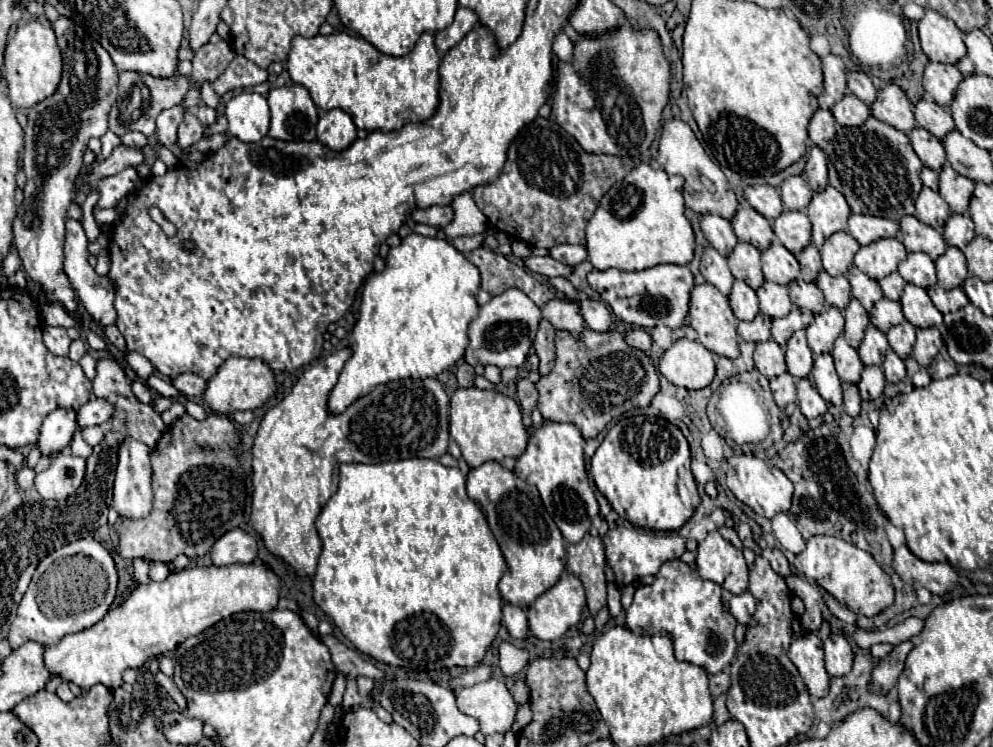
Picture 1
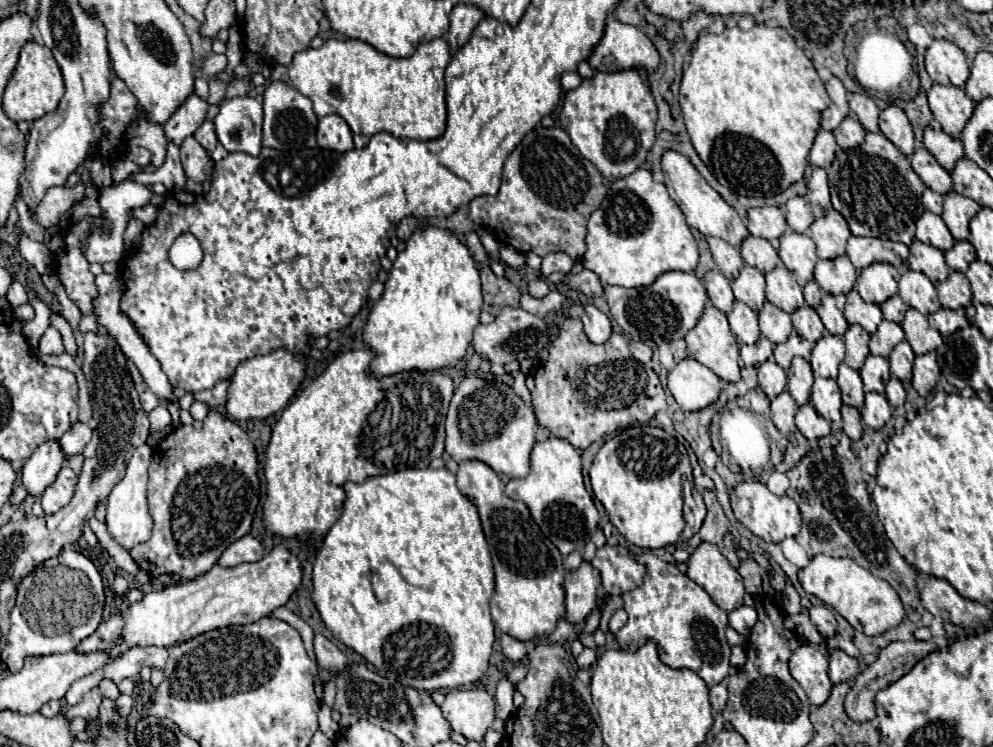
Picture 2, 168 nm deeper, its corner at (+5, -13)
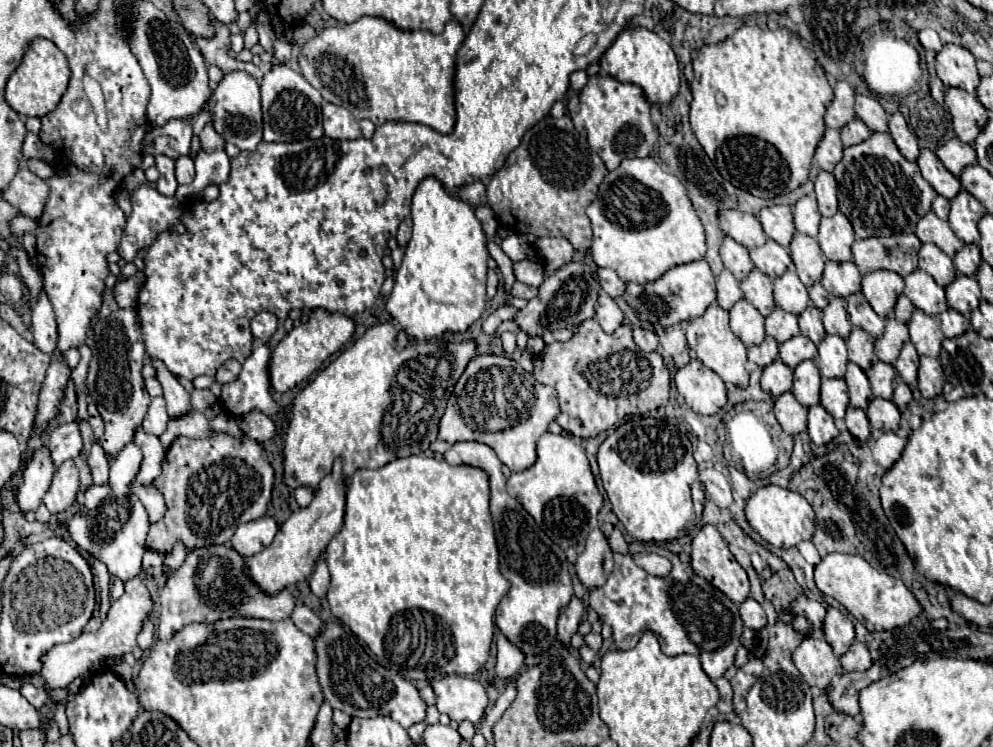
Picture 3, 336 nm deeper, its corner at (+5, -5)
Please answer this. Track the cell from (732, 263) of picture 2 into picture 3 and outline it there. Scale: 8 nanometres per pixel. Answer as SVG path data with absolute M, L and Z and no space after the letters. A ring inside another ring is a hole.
M726 236L720 246L720 258L724 262L724 268L730 270L738 280L744 280L754 268L752 260L748 258L748 248L734 242L730 236Z

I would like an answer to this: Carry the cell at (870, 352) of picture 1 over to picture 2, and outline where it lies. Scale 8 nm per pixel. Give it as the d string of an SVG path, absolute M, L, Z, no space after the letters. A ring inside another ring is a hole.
M870 354L866 358L866 364L860 370L860 376L862 376L866 392L884 394L884 386L886 386L888 378L890 378L890 364L888 364L886 358Z

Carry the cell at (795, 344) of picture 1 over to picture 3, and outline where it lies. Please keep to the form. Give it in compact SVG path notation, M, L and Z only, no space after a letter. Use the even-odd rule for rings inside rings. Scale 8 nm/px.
M802 360L794 368L792 394L806 408L820 402L820 372L814 360Z

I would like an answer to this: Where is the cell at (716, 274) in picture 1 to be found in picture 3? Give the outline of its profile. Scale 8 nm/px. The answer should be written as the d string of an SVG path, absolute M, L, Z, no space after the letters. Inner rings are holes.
M722 270L722 274L716 278L716 290L718 290L718 304L724 310L730 310L744 294L740 290L740 282L732 276L730 270Z

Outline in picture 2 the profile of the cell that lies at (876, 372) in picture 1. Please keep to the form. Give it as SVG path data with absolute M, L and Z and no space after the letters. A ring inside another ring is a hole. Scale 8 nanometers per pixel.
M870 392L870 394L866 394L866 402L864 402L864 408L860 410L860 414L862 414L862 420L866 426L880 430L892 418L892 406L888 404L886 396Z

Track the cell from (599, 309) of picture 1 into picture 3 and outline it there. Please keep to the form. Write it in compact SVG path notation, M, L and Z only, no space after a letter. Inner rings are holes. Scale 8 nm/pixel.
M600 292L600 296L598 296L596 320L598 320L598 324L600 324L600 328L602 328L604 332L614 332L614 330L624 322L622 310L620 310L620 308L616 306L616 302L614 302L608 294L604 294L604 292Z

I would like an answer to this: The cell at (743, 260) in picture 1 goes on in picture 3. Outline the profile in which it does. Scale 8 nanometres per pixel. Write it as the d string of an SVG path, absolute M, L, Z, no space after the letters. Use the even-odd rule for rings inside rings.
M752 270L744 280L742 280L742 292L744 298L754 304L754 308L762 314L768 316L770 310L774 308L774 296L772 296L772 278L766 276L760 270Z

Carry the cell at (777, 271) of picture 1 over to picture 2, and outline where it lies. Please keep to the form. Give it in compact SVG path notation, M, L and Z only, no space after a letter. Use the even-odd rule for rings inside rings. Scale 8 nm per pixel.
M778 264L770 274L766 274L766 298L788 314L804 304L802 288L784 264Z

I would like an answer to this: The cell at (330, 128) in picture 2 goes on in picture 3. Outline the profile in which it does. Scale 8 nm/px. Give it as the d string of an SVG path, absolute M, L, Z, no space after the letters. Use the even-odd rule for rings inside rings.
M326 102L322 106L322 118L324 118L324 134L332 140L356 140L362 136L358 120L344 106Z

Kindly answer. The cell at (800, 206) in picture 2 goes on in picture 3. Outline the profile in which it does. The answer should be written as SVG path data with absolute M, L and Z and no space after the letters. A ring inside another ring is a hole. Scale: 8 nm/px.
M802 196L792 206L792 214L794 214L796 230L814 238L816 232L818 232L818 222L820 222L820 212L818 212L818 206L816 206L816 198Z

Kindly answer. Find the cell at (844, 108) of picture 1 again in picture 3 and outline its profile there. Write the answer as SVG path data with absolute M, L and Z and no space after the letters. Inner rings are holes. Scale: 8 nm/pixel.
M852 118L842 130L842 142L844 146L854 146L854 144L860 144L864 142L868 136L870 136L870 128L860 120L860 118Z

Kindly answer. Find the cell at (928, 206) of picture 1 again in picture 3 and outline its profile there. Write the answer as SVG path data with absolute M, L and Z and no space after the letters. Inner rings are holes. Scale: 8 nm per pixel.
M928 212L926 216L920 218L920 222L916 224L916 236L920 238L920 242L936 244L948 256L956 254L956 250L964 246L964 242L952 232L948 222L938 218L934 212Z

